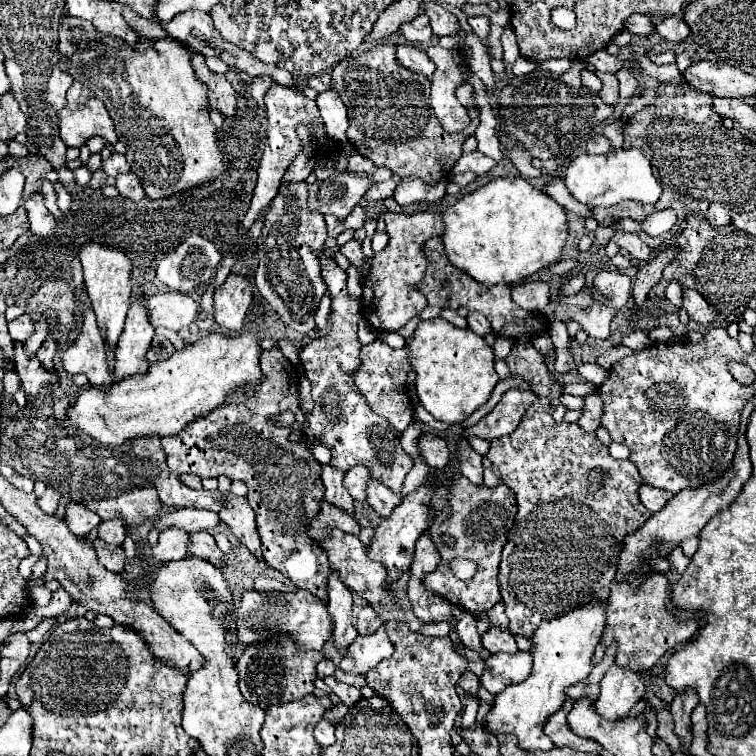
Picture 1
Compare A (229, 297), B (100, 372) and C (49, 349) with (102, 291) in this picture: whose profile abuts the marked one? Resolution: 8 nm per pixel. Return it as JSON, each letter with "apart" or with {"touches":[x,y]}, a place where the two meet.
{"A":"apart","B":{"touches":[95,316]},"C":"apart"}

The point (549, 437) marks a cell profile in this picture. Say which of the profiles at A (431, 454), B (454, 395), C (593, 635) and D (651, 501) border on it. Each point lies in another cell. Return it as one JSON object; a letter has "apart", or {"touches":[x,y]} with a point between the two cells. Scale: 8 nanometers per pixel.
{"A":"apart","B":"apart","C":{"touches":[560,615]},"D":{"touches":[641,501]}}

